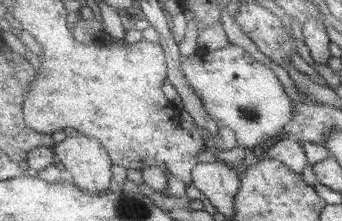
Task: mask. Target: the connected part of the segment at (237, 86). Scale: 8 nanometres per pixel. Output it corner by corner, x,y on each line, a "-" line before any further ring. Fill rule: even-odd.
230,44
225,49
217,49
213,52
195,53
195,55
182,55
183,72
189,80
189,86
199,94
209,115
219,124
219,127
229,127
237,134
237,145
243,148
257,147
269,137
275,137
283,133
285,126
293,121
293,114
296,113
295,101
285,93
283,85
279,83
277,75
271,67
256,61
243,47

